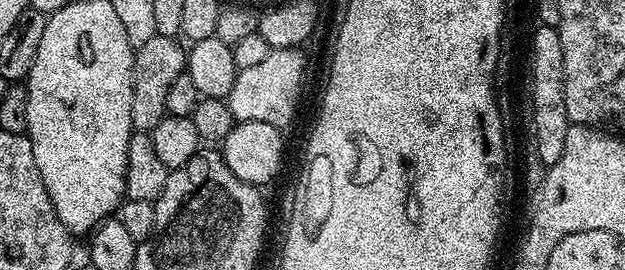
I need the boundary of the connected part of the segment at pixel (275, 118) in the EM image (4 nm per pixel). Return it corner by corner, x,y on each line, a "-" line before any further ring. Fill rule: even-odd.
300,47
272,49
259,65
236,72
234,89
230,89
226,100
236,123
266,121
266,125
281,129
291,125
296,115
296,106
300,103
300,90
304,87
302,52

